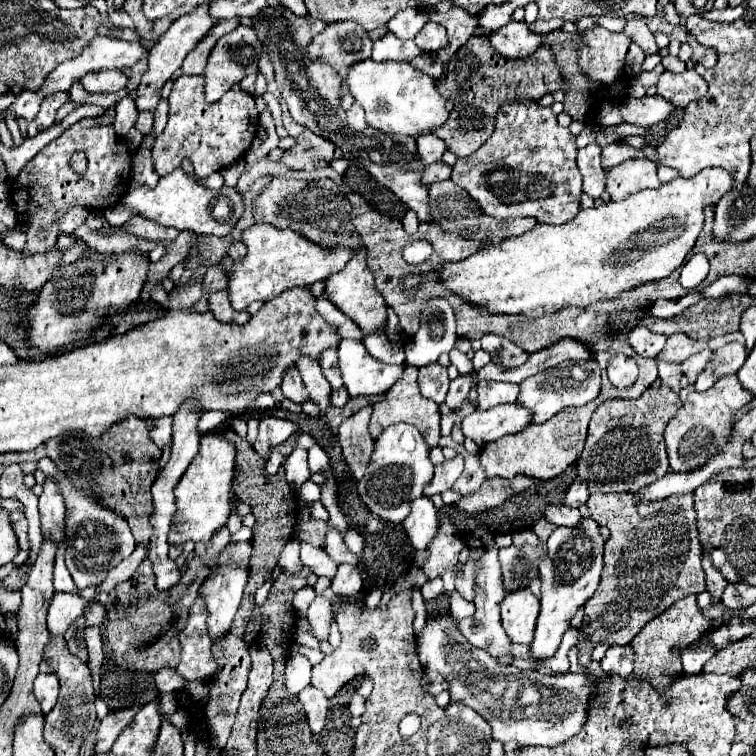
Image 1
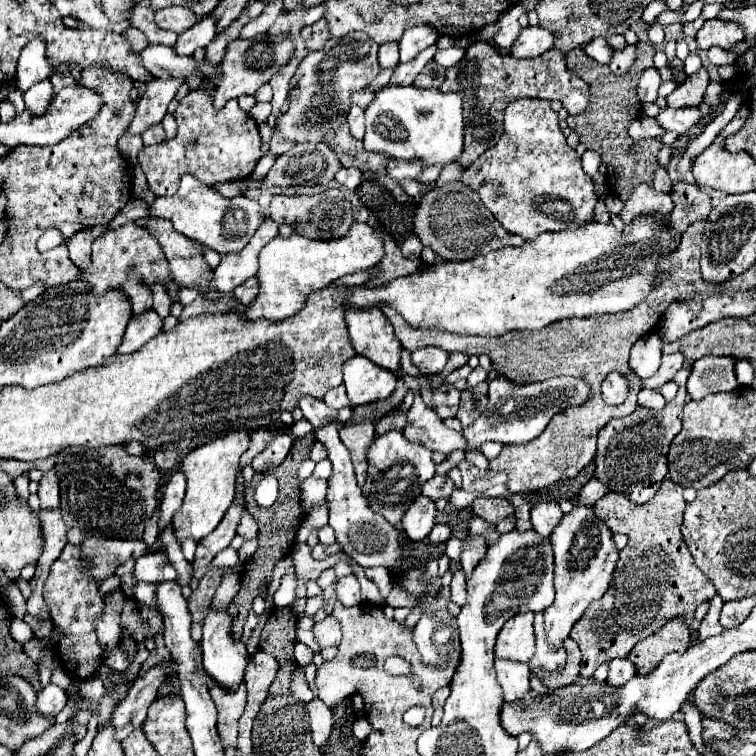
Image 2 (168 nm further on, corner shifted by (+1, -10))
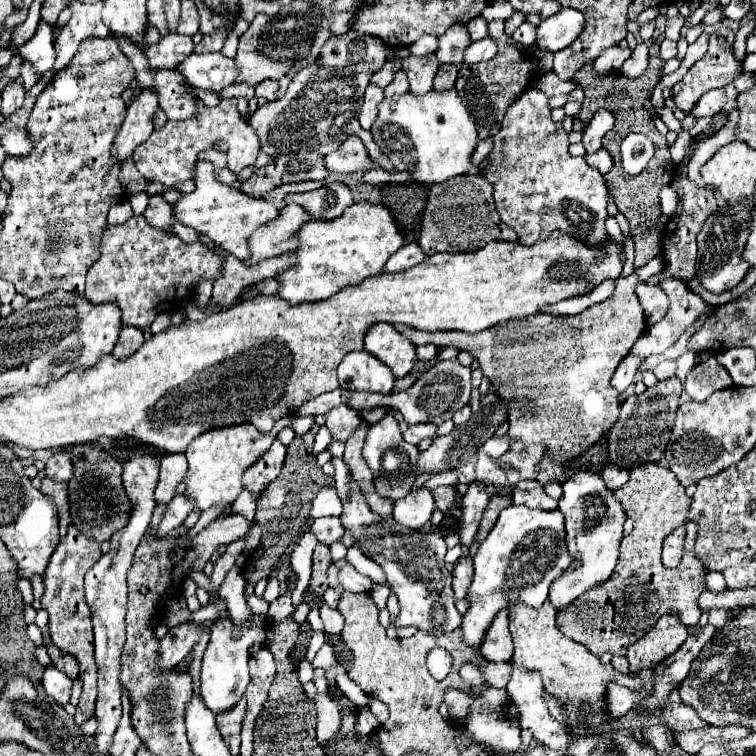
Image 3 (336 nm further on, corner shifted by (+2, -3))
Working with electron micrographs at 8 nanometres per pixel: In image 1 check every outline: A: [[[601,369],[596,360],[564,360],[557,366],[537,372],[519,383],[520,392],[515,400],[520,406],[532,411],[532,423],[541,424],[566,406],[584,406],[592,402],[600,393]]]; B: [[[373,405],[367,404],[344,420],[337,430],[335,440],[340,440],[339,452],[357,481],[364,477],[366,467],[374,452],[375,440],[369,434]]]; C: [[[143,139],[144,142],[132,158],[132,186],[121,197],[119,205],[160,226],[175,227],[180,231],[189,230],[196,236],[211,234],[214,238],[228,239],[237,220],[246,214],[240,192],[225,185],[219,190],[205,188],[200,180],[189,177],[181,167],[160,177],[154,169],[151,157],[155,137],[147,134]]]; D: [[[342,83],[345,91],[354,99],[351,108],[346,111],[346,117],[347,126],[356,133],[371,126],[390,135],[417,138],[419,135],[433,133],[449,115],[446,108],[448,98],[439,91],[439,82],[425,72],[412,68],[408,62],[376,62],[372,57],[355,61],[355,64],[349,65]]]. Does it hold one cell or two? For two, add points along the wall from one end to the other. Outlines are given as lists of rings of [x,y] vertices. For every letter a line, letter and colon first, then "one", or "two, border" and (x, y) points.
A: one
B: one
C: two, border (161, 177), (153, 186), (149, 186), (146, 183), (132, 185)
D: two, border (354, 103), (364, 111), (364, 117), (368, 125)

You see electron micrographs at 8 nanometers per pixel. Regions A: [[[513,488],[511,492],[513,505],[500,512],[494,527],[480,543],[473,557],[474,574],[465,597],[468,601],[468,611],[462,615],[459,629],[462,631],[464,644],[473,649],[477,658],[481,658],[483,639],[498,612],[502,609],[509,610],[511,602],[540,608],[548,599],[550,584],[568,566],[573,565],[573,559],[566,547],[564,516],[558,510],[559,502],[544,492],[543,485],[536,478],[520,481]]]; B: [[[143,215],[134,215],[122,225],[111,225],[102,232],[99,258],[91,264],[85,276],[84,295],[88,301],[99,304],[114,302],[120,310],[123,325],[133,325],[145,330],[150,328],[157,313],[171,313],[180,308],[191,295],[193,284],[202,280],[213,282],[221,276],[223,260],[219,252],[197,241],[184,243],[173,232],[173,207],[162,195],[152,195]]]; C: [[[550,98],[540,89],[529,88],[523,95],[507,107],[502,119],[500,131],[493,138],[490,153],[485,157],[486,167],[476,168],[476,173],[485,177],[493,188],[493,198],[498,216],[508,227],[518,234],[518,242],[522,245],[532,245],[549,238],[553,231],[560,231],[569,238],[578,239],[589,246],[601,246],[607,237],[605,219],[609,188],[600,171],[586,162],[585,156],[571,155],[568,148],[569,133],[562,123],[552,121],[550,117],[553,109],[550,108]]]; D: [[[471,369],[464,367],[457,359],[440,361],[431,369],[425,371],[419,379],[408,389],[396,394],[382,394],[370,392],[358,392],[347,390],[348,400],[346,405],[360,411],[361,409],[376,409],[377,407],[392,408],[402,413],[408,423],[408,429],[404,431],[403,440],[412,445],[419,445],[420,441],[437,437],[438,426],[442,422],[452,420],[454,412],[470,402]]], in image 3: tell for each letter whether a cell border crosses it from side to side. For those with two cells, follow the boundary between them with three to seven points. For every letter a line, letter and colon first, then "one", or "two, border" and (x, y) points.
A: two, border (513, 505), (524, 504), (532, 508), (542, 508), (545, 510), (557, 509)
B: two, border (143, 215), (144, 219), (151, 226), (172, 232)
C: one
D: two, border (409, 424), (433, 422), (437, 426)

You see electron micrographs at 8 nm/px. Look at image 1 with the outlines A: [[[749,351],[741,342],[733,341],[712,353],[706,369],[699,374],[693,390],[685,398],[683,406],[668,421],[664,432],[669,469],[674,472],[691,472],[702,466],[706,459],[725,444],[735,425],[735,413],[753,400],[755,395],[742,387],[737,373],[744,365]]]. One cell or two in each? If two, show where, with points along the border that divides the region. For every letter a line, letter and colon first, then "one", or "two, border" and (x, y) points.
A: two, border (736, 374), (725, 373), (703, 391), (693, 389)

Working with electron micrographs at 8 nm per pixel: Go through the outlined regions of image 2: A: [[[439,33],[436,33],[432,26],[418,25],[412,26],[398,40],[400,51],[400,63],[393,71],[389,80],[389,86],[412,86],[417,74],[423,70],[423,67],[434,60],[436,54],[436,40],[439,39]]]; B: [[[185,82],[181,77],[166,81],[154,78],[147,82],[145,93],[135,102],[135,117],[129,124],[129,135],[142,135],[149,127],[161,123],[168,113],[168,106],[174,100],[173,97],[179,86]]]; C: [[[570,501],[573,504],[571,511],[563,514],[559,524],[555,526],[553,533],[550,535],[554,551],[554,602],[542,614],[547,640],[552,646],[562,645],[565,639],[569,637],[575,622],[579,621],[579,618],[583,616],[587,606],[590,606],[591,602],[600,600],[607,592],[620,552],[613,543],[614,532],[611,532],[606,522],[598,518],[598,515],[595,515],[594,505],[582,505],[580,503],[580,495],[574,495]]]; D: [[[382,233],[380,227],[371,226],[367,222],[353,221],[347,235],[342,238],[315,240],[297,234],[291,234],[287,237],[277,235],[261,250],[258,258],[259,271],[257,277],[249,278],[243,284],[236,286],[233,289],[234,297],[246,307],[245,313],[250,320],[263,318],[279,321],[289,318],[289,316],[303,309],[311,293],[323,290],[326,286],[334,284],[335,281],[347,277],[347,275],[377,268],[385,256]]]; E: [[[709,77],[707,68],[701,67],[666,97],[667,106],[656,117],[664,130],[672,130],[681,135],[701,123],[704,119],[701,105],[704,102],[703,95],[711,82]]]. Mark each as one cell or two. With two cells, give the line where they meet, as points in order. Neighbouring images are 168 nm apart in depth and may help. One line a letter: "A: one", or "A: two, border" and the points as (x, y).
A: two, border (435, 45), (429, 45), (409, 61), (400, 63)
B: one
C: one
D: two, border (257, 277), (259, 293), (246, 307)
E: two, border (667, 106), (687, 107), (697, 105), (700, 107)

